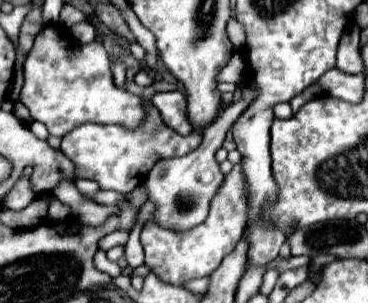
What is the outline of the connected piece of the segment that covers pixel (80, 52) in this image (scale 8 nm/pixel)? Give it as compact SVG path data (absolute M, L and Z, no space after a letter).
M45 25L35 35L33 49L29 51L29 55L25 59L25 85L21 89L19 101L29 109L31 117L35 121L41 121L47 127L47 131L57 137L67 135L69 131L73 131L73 127L79 127L81 123L113 123L113 125L137 129L137 127L141 127L141 123L145 123L145 117L147 117L143 99L125 89L119 89L113 83L111 61L109 61L109 55L105 51L103 43L93 41L87 45L71 47L69 39L61 33L59 25Z

